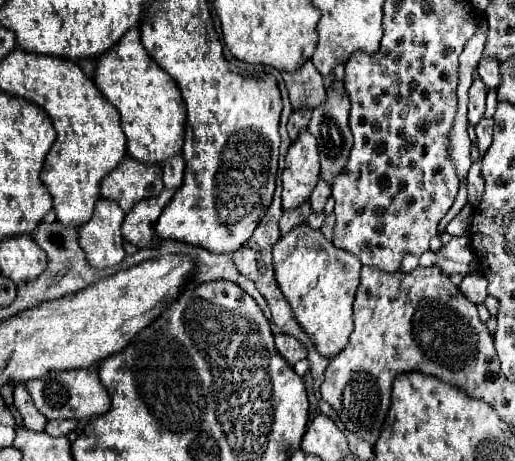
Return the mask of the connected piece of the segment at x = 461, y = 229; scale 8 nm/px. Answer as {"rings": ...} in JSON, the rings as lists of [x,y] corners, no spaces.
{"rings":[[[466,204],[446,227],[446,232],[453,237],[466,236],[470,232],[470,220],[472,220],[472,206]]]}

